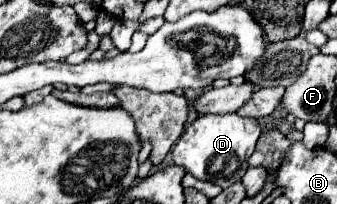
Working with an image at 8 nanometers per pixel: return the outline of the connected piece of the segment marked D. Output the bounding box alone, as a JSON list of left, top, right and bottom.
[173,114,261,188]

